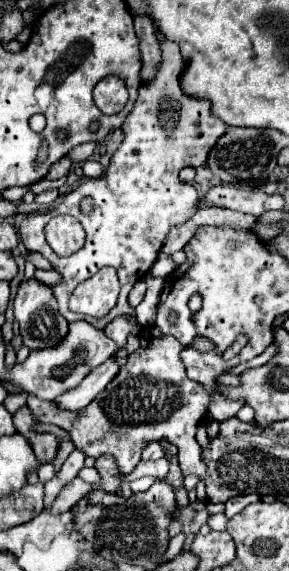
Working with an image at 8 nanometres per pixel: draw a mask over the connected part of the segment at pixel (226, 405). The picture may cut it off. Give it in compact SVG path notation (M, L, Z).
M212 396L212 404L210 404L208 414L216 422L224 422L224 420L232 418L244 404L246 404L246 400L228 400L228 396Z

